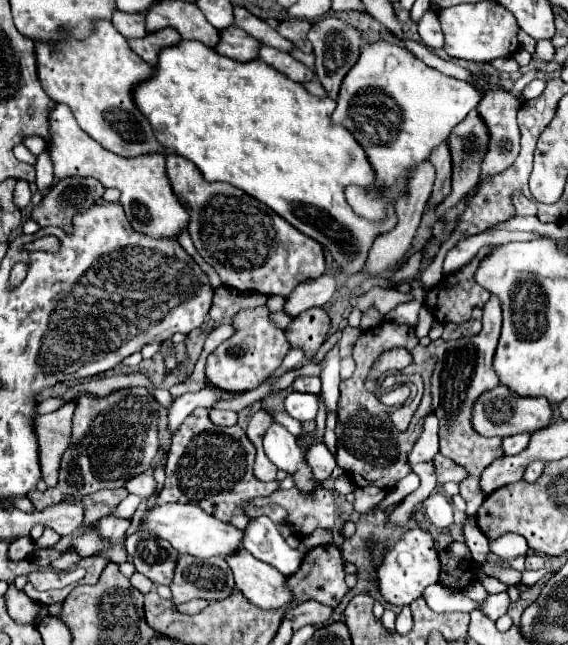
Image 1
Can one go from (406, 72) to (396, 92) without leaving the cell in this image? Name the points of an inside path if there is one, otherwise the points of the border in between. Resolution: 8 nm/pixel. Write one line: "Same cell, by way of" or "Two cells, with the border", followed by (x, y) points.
Same cell, by way of (395, 81)

